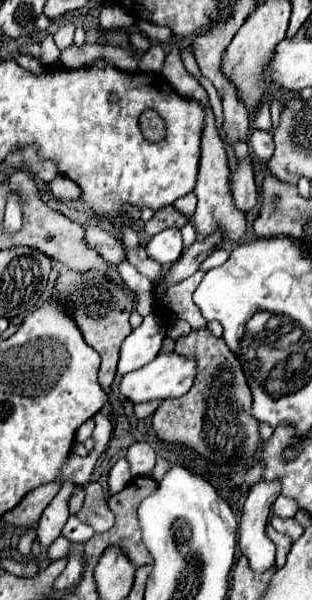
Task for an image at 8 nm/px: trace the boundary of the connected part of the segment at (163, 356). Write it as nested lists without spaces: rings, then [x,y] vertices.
[[[158,353],[148,365],[130,371],[120,381],[120,393],[134,403],[144,403],[152,399],[168,399],[168,397],[182,397],[194,383],[196,375],[196,361],[192,357],[182,357],[172,353]]]

